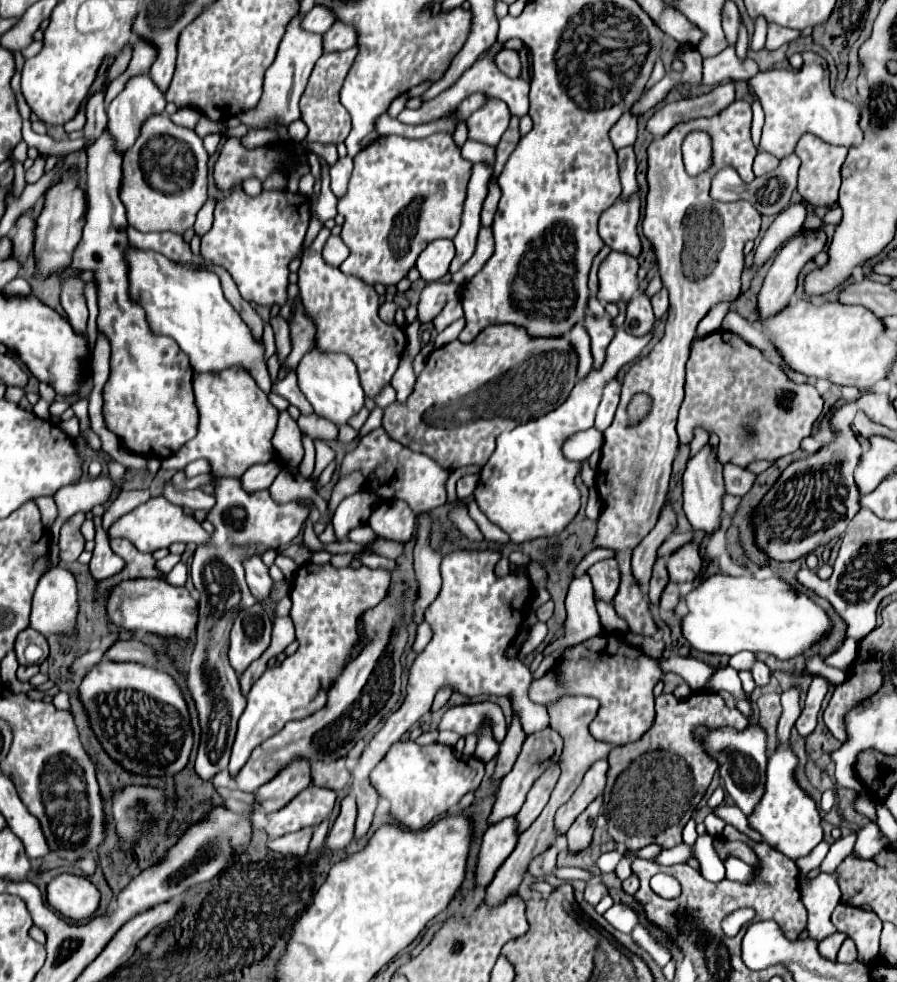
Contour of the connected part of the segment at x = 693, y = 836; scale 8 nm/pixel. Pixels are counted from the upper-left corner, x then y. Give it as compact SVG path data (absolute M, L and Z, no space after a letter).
M690 819L688 821L688 825L685 825L682 832L682 841L688 846L692 846L696 839L698 838L698 834L696 831L696 822L694 819Z

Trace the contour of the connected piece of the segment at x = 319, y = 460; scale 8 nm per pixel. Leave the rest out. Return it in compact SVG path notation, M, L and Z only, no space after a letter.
M314 441L314 445L316 445L316 465L314 465L314 471L312 471L312 475L310 475L310 481L318 479L320 473L322 473L322 471L332 463L332 459L334 459L334 451L332 451L324 441Z

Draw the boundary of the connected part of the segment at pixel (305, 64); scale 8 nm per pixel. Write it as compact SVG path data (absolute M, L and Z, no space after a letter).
M298 13L290 21L290 25L286 27L286 33L284 33L284 37L280 41L280 47L278 47L276 61L272 63L270 71L266 71L264 93L262 93L262 99L260 99L258 107L238 115L244 125L250 125L252 129L258 129L258 127L264 127L264 123L268 119L278 119L284 125L290 125L292 121L300 119L300 109L298 109L300 95L302 95L302 91L304 91L304 87L308 83L308 77L312 73L314 63L324 53L324 35L306 31L302 27L302 21L304 21L304 13Z

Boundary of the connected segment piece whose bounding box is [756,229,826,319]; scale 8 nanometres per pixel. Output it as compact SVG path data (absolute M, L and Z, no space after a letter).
M816 229L816 231L810 231L810 233L800 233L800 235L792 237L786 245L780 247L780 251L776 253L774 263L772 263L772 267L770 267L766 279L764 279L764 285L758 293L758 305L756 307L758 307L758 315L762 319L776 315L778 311L784 311L790 305L792 295L796 291L796 279L798 279L800 269L806 265L806 261L810 261L816 253L820 253L824 249L824 245L826 245L826 233Z

